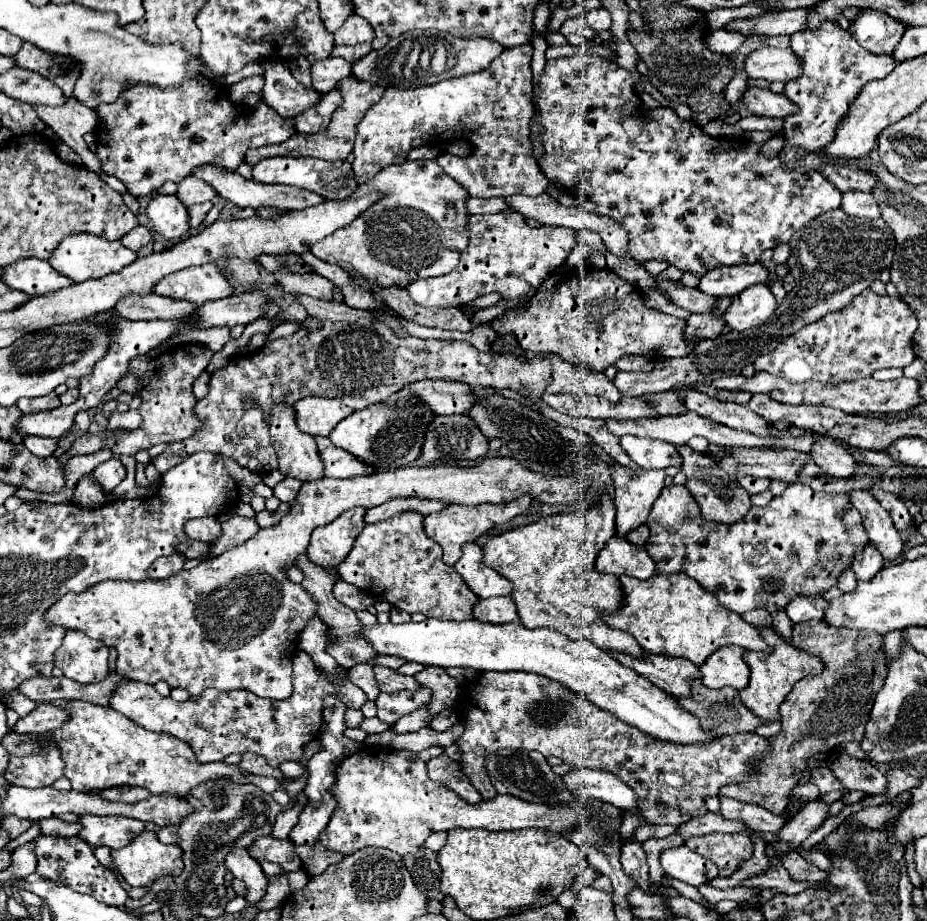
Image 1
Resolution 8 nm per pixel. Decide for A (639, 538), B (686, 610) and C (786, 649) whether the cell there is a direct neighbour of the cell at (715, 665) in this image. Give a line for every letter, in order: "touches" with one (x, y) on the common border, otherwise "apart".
A: apart
B: touches (719, 647)
C: touches (748, 669)

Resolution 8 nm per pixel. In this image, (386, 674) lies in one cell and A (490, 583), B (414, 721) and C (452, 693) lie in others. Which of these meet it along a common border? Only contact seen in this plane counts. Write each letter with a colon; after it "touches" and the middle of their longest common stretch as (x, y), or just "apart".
A: apart
B: apart
C: touches (417, 680)

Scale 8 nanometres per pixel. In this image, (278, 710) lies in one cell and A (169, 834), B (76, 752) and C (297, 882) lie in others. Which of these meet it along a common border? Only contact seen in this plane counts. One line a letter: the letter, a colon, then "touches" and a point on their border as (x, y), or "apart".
A: apart
B: touches (164, 733)
C: apart

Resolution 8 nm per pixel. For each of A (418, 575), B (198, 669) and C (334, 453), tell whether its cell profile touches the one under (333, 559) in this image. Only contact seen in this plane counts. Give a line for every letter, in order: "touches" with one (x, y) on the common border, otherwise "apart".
A: touches (352, 547)
B: touches (331, 521)
C: apart

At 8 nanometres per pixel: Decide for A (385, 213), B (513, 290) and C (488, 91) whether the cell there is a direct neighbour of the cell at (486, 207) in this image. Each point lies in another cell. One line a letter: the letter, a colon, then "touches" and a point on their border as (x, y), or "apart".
A: touches (465, 206)
B: touches (488, 213)
C: touches (485, 197)

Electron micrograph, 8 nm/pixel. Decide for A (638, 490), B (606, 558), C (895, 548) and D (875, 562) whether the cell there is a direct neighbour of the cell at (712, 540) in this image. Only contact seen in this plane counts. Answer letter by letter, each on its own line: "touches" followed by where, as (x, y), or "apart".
A: touches (652, 504)
B: touches (651, 558)
C: touches (860, 515)
D: touches (856, 553)

